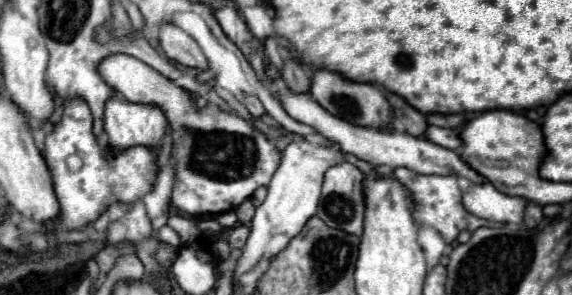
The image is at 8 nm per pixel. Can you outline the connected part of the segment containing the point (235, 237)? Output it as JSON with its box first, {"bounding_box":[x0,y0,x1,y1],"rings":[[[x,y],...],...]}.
{"bounding_box":[226,225,248,249],"rings":[[[236,225],[236,227],[230,231],[230,235],[226,237],[228,245],[242,249],[242,245],[246,243],[246,233],[248,233],[248,227],[246,227],[246,225]]]}

